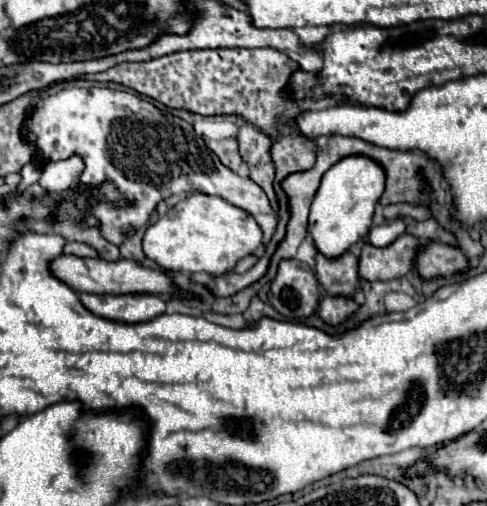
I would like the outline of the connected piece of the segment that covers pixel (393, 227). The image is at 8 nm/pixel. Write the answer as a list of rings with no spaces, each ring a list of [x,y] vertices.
[[[395,219],[395,221],[389,223],[389,225],[377,225],[377,227],[373,227],[371,233],[369,233],[369,237],[367,237],[367,241],[369,241],[371,245],[385,247],[385,245],[393,243],[393,241],[395,241],[399,235],[403,235],[403,233],[405,233],[405,223],[403,223],[403,219]]]

